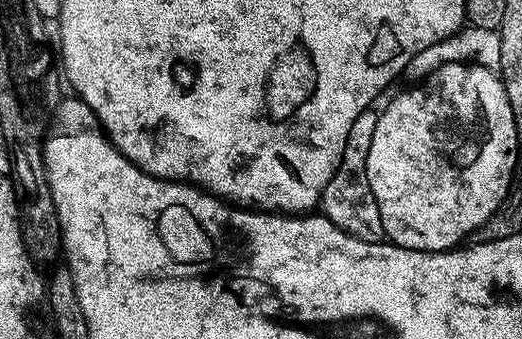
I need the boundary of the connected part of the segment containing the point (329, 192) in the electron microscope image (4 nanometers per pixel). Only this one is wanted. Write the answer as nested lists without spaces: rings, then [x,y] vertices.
[[[372,110],[354,118],[354,126],[350,126],[350,134],[346,134],[346,150],[342,150],[342,162],[334,178],[326,182],[318,208],[335,228],[340,228],[359,240],[378,244],[385,239],[384,227],[378,214],[376,199],[370,190],[370,182],[366,178],[366,158],[370,154],[370,142],[374,138],[376,118],[377,113]]]

